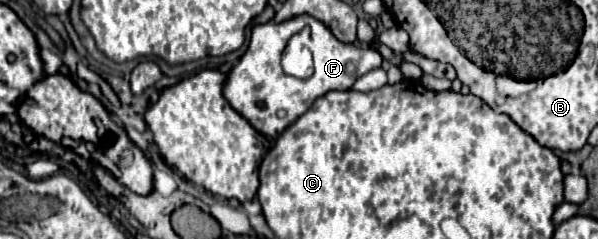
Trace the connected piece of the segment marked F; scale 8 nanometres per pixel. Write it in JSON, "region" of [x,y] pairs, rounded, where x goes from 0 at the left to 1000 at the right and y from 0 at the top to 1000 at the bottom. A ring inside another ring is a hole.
{"region":[[[497,67],[480,92],[446,92],[423,117],[416,201],[400,268],[386,293],[376,343],[376,410],[380,427],[440,569],[463,577],[477,536],[483,536],[503,477],[517,460],[517,444],[540,393],[554,377],[587,377],[597,326],[634,285],[640,268],[640,234],[630,209],[600,209],[590,184],[567,176],[554,126],[527,84],[523,67]],[[510,109],[520,117],[520,234],[523,234],[523,310],[510,335],[483,318],[470,285],[470,234],[487,151],[500,142]]]}

